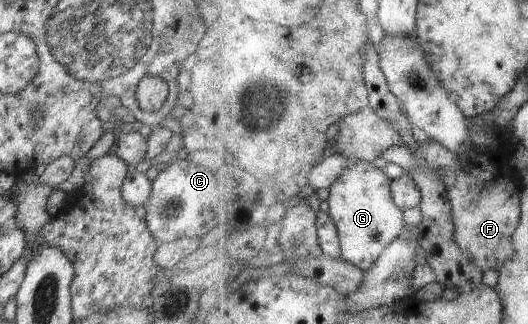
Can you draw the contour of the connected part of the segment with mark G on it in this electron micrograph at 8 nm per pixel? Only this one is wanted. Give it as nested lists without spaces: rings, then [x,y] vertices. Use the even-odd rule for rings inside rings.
[[[361,160],[359,163],[353,163],[343,173],[343,177],[331,187],[329,212],[337,223],[343,257],[365,272],[381,259],[387,247],[406,233],[404,211],[395,203],[392,185],[393,180],[382,167],[373,167],[371,163]]]

